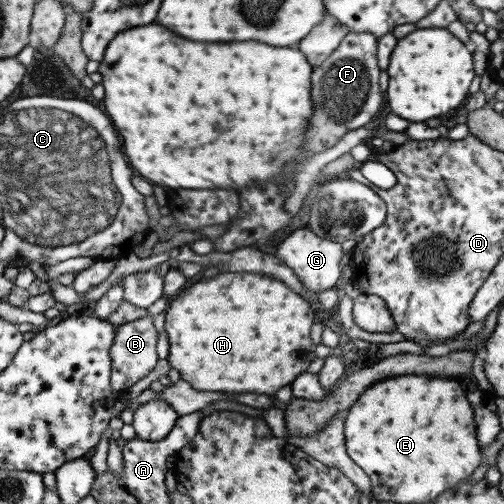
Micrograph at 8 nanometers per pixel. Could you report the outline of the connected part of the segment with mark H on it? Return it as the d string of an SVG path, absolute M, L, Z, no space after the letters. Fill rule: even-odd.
M249 272L217 274L181 290L181 294L167 305L164 331L169 338L169 350L166 359L169 367L179 372L181 380L191 384L195 390L253 392L269 396L281 386L289 385L316 359L309 338L309 329L316 315L312 303L277 280Z

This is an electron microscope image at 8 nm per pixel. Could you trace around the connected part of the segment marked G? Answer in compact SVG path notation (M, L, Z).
M301 228L291 232L275 250L275 258L291 268L301 280L302 285L310 291L319 292L335 287L335 282L339 278L339 258L345 258L346 254L341 251L341 245L332 240L323 240L311 230Z

